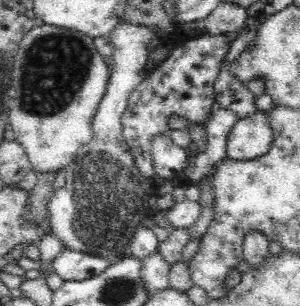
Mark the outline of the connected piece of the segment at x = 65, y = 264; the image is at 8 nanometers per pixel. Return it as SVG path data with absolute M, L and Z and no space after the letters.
M65 248L52 261L51 266L65 281L83 281L98 276L111 265L108 257L91 255Z

